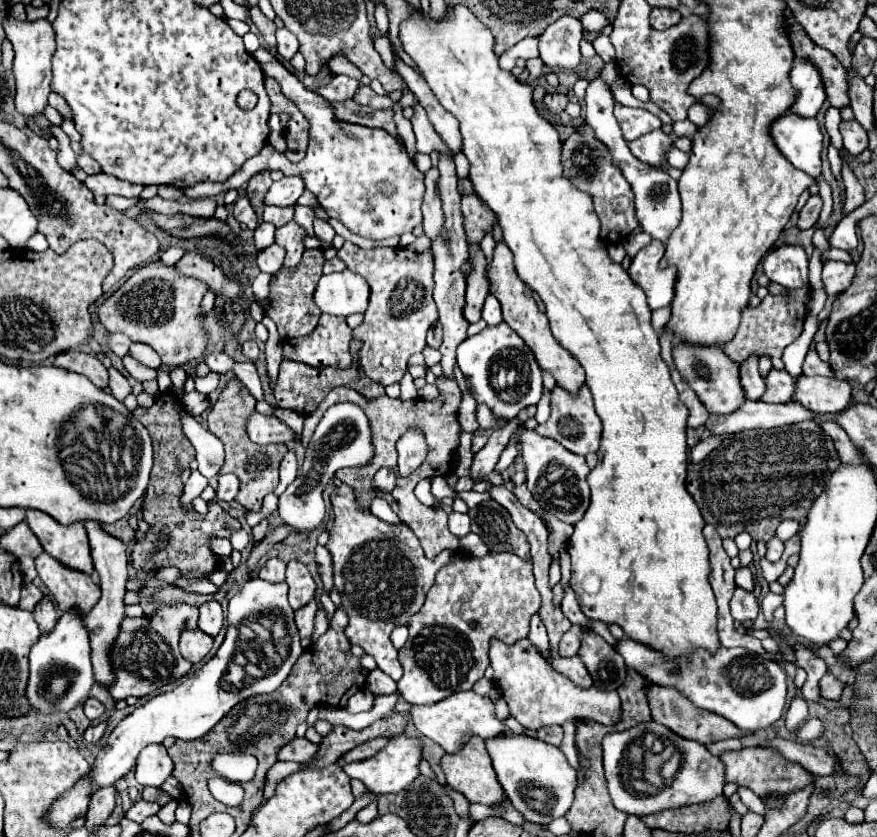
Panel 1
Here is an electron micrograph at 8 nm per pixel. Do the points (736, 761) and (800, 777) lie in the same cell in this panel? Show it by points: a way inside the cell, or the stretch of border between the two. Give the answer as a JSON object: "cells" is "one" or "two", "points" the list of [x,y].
{"cells":"one","points":[[768,775]]}

